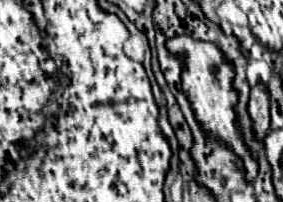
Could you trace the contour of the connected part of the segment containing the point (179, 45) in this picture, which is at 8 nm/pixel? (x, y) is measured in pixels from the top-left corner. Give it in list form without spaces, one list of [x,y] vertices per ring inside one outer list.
[[[178,36],[168,40],[168,50],[170,52],[182,52],[186,60],[186,70],[182,72],[182,88],[194,108],[194,114],[198,122],[202,124],[202,130],[222,138],[244,162],[246,168],[246,178],[252,182],[258,174],[258,160],[252,156],[248,146],[244,144],[244,136],[238,128],[238,114],[236,114],[236,104],[238,104],[238,92],[234,88],[234,64],[226,60],[222,50],[216,44],[210,42],[198,42],[192,40],[190,36]]]

